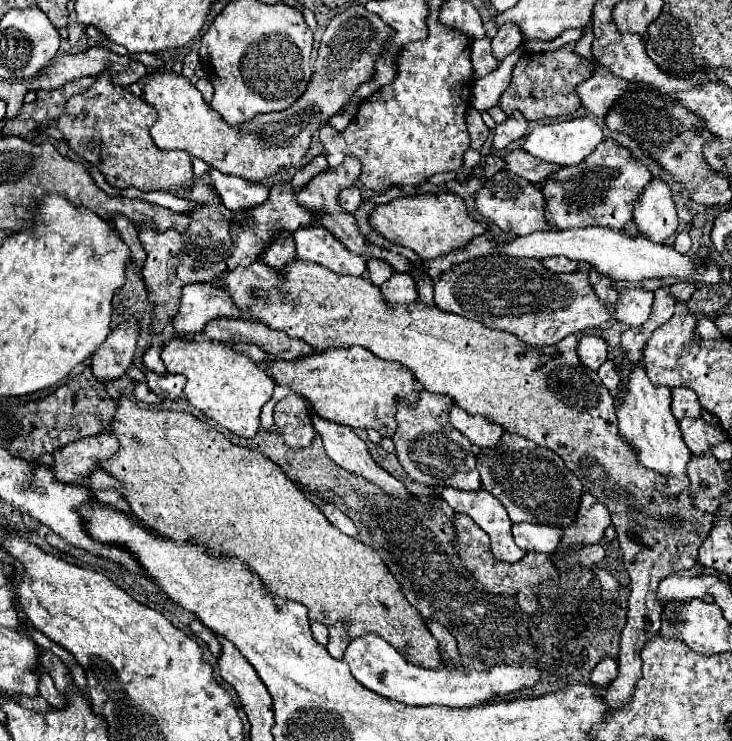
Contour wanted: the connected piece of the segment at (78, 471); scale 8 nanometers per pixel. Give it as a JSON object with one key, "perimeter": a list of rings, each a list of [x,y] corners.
{"perimeter":[[[101,432],[55,450],[51,470],[59,482],[83,484],[81,480],[97,470],[97,460],[105,460],[117,450],[119,442],[115,436],[111,432]]]}

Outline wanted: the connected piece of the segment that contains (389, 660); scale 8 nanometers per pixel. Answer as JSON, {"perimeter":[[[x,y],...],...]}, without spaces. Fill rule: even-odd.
{"perimeter":[[[375,634],[353,640],[347,646],[343,660],[349,664],[351,674],[357,678],[357,682],[361,682],[365,688],[373,690],[383,698],[397,700],[407,706],[481,706],[497,696],[507,696],[525,688],[533,688],[543,676],[543,668],[531,662],[497,664],[491,670],[483,672],[463,672],[455,668],[417,668],[407,664],[405,658],[395,648],[391,648],[391,644],[387,644]]]}

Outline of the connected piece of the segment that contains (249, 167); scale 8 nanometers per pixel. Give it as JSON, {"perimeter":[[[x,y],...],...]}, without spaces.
{"perimeter":[[[353,4],[339,12],[327,24],[321,38],[315,72],[305,94],[291,108],[259,114],[255,120],[239,124],[239,128],[229,126],[207,102],[203,102],[199,90],[183,74],[175,74],[173,70],[151,72],[143,78],[143,100],[157,110],[157,122],[149,130],[151,138],[161,150],[187,150],[191,156],[205,160],[211,168],[251,182],[263,182],[285,166],[301,166],[313,132],[349,102],[359,84],[373,76],[373,64],[383,50],[383,42],[391,34],[391,28],[377,14],[365,10],[363,4]]]}

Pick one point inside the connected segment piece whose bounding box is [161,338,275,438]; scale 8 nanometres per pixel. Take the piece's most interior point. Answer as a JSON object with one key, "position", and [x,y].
{"position":[226,386]}

